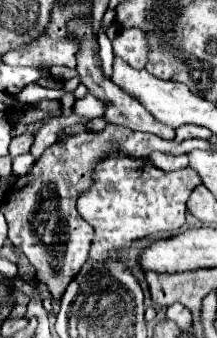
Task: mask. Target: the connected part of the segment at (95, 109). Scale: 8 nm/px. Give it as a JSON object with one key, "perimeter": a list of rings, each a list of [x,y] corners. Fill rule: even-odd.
{"perimeter":[[[86,95],[84,99],[78,99],[72,107],[72,113],[84,117],[84,119],[94,119],[94,117],[102,117],[102,103],[98,103],[98,99],[94,99],[94,95]]]}

